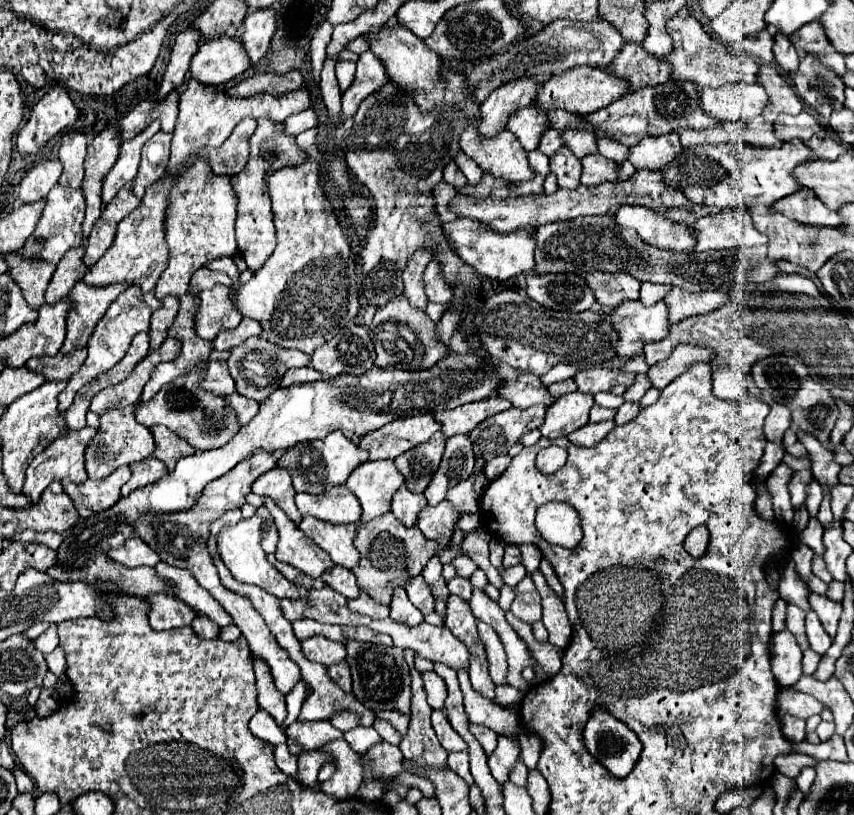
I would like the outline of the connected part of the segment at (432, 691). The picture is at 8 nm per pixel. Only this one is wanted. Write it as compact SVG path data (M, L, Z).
M426 672L422 674L422 680L424 680L424 690L428 694L428 704L432 708L442 708L446 700L446 684L442 682L442 678L436 672Z

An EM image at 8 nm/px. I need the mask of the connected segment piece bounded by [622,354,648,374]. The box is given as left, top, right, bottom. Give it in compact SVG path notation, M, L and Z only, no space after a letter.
M638 354L636 358L628 360L626 366L622 366L622 370L628 370L628 372L636 372L636 374L640 374L640 372L646 372L646 370L648 370L648 364L644 362L642 354Z

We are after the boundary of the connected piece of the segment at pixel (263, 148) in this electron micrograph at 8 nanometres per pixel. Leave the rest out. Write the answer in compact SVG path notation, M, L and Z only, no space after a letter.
M260 118L258 126L250 138L250 158L246 168L232 176L232 188L236 192L238 200L238 214L236 214L236 242L238 252L246 260L248 268L252 272L262 268L262 262L272 254L276 240L272 240L272 210L270 210L270 196L266 190L266 174L268 170L280 168L286 162L278 162L280 158L288 158L288 164L298 164L304 160L304 150L296 146L294 136L288 136L282 132L282 124L274 124L268 118Z

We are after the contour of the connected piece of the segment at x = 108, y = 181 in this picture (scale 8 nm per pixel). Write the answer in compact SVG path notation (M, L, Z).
M152 122L144 132L140 132L136 138L122 142L120 154L116 164L110 168L102 182L102 202L108 204L118 190L124 184L130 184L134 180L134 174L138 174L138 164L140 164L140 150L148 138L152 138L160 130L160 122Z

